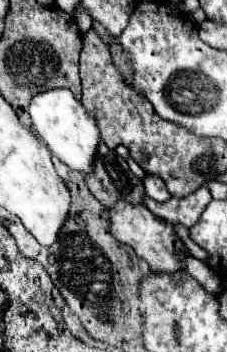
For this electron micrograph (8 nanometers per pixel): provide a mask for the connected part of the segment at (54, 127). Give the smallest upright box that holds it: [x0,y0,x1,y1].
[30,89,100,171]

